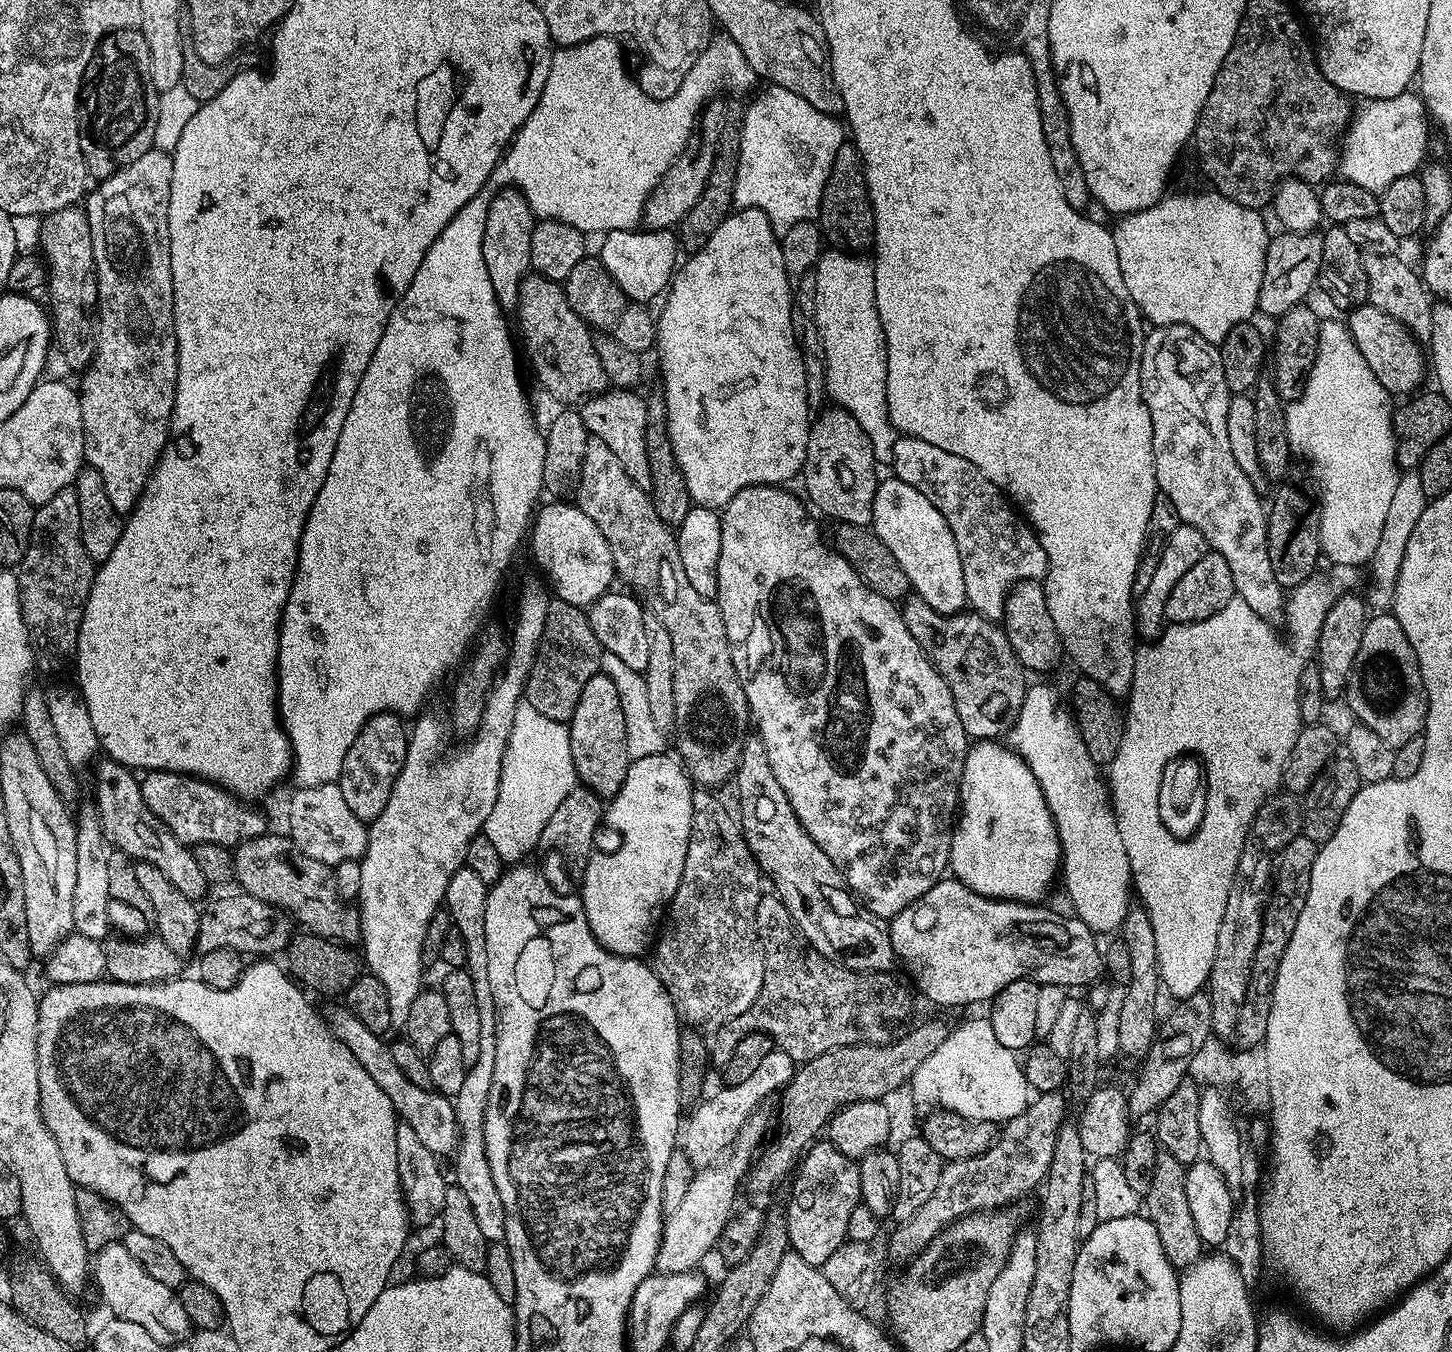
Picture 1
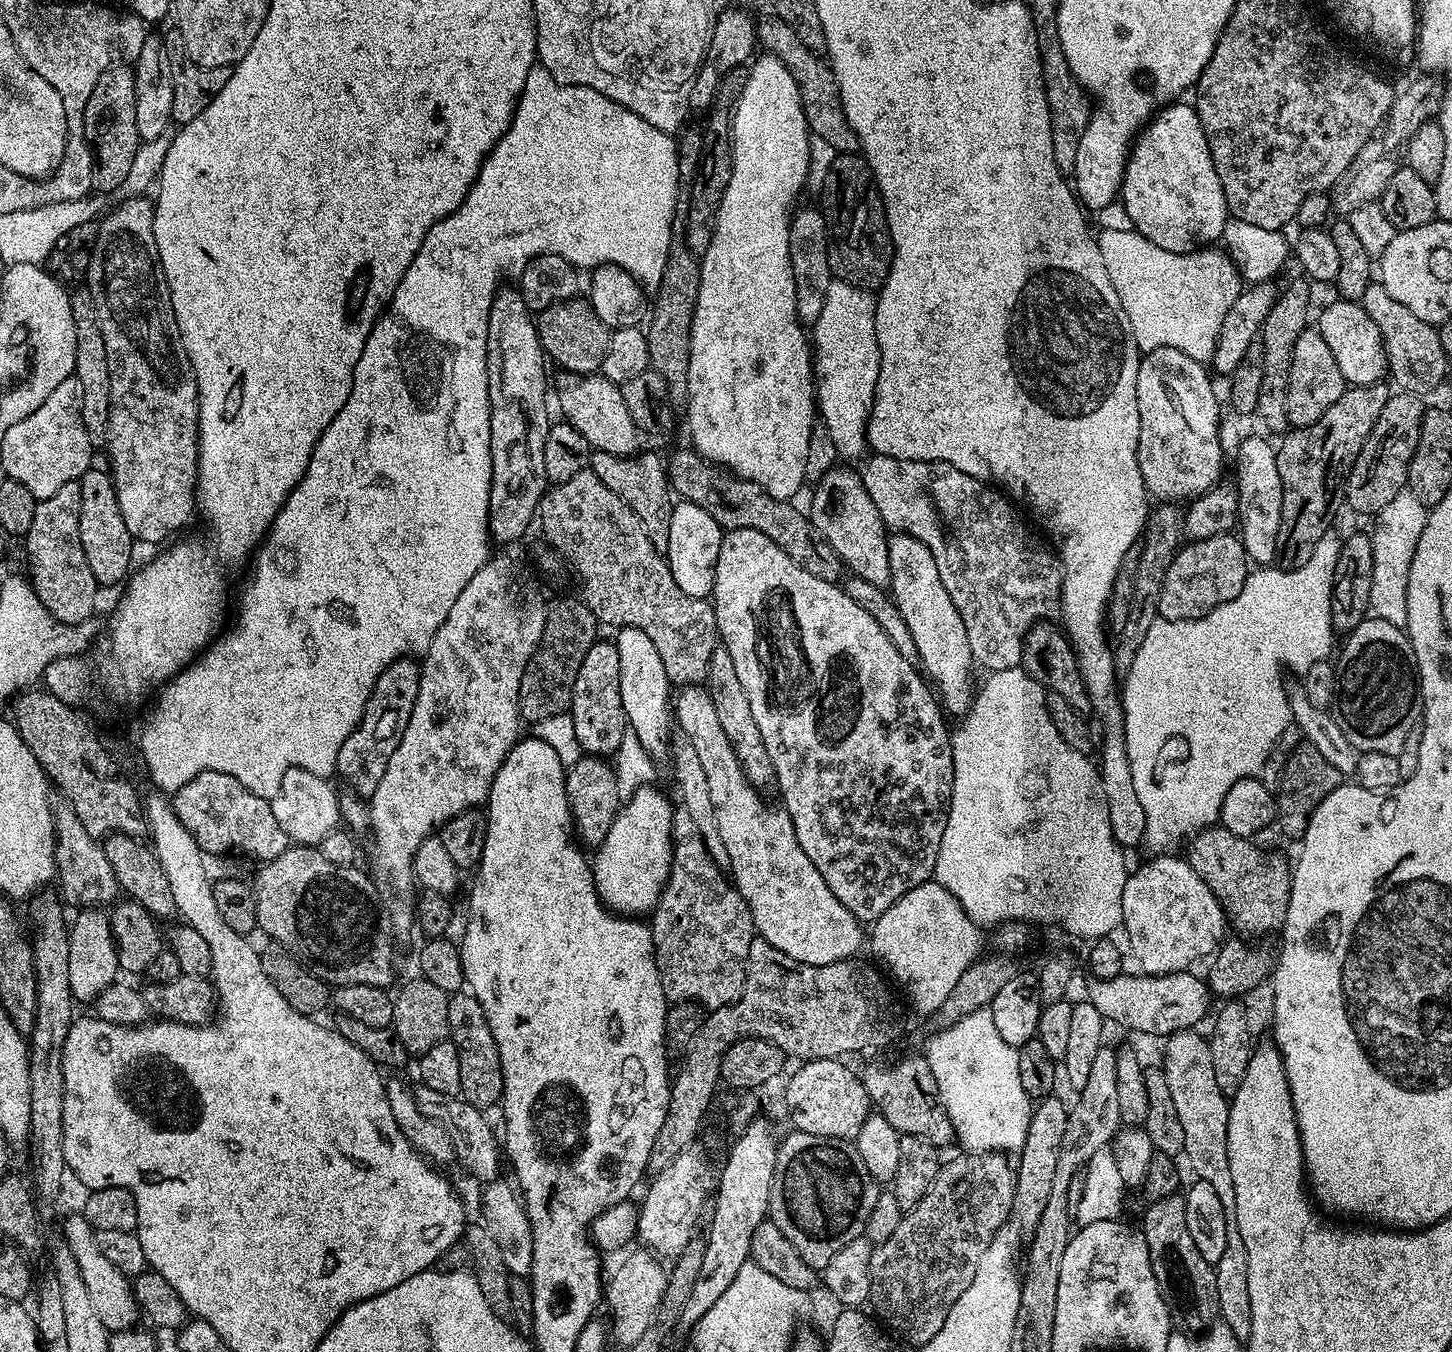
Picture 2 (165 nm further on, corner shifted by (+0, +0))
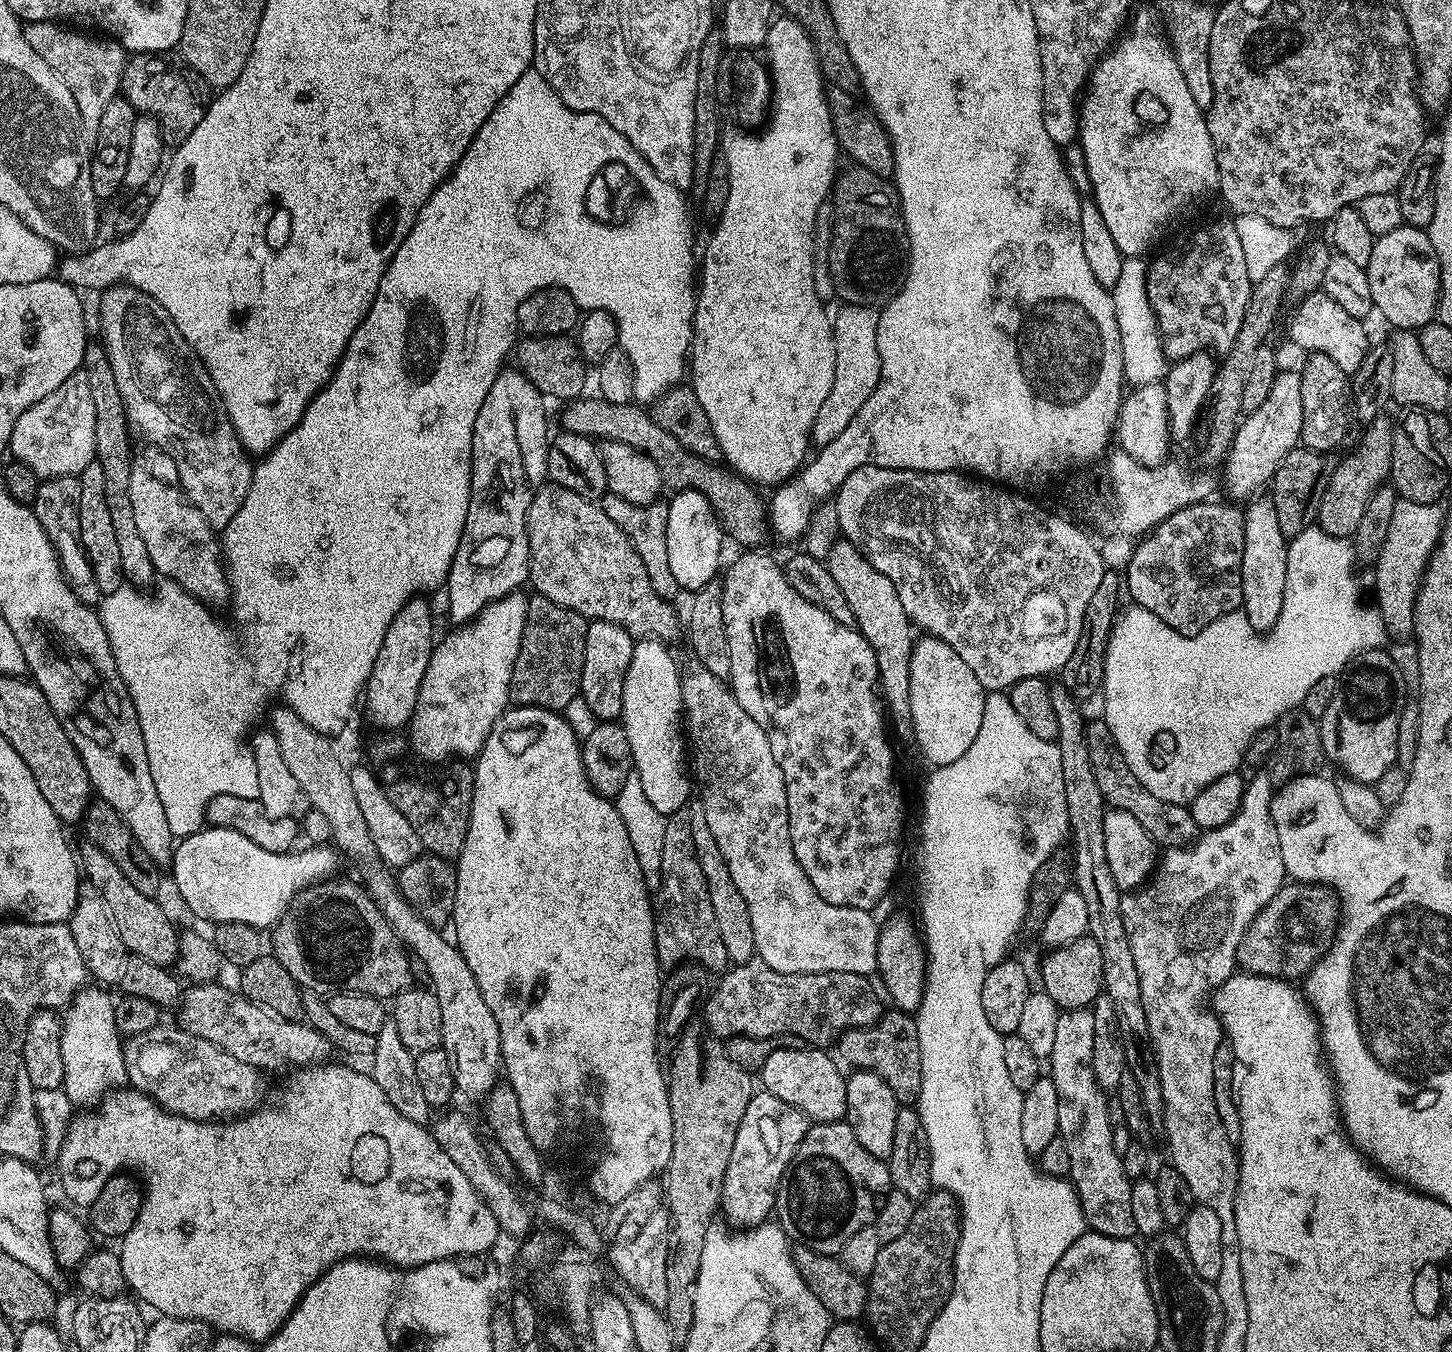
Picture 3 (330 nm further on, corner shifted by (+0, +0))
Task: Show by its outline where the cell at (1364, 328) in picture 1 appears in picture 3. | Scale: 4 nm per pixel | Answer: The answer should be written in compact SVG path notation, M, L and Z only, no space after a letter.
M1323 290L1311 292L1299 301L1296 313L1288 324L1288 336L1300 348L1305 348L1305 353L1321 352L1338 362L1343 372L1349 374L1359 373L1365 367L1364 359L1370 347L1368 336L1364 333L1364 324L1356 320L1334 298L1327 296Z

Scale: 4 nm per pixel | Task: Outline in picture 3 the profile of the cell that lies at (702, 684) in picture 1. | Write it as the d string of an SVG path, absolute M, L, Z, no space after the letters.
M548 482L537 490L528 511L530 584L550 602L574 610L589 621L614 622L633 638L665 638L674 635L676 612L671 608L672 604L655 592L642 558L629 540L629 533L620 529L600 506L599 503L574 494L574 490L566 490L560 484Z

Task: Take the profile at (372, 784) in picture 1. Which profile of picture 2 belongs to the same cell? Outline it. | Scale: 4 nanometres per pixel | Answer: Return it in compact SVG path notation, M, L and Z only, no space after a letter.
M401 658L382 670L378 682L374 682L374 690L366 702L358 726L350 738L342 742L342 750L338 750L336 772L361 798L370 798L374 790L378 790L378 782L382 782L382 774L386 774L386 766L390 766L390 754L398 750L406 722L410 722L420 685L420 664L414 661L412 658Z

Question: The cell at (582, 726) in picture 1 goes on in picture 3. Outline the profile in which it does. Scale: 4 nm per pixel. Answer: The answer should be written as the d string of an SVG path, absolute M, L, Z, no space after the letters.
M594 620L586 630L586 646L582 662L582 682L580 695L586 706L594 710L597 721L616 722L624 715L622 694L626 670L630 666L634 638L622 626L605 620Z

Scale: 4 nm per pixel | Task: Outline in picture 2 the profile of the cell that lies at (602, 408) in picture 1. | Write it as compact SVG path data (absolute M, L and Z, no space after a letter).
M593 451L589 457L589 467L606 486L631 506L646 529L651 544L664 552L669 546L670 518L673 517L675 508L671 484L661 456L659 458L654 452L642 452L625 457L612 455L606 451Z

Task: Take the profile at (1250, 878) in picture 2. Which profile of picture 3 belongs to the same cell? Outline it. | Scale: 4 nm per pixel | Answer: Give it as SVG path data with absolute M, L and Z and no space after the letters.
M1103 748L1101 751L1101 770L1096 782L1098 790L1104 796L1104 803L1109 809L1126 810L1138 818L1138 822L1152 836L1152 840L1161 849L1183 848L1195 841L1198 829L1191 811L1183 803L1171 800L1160 800L1155 791L1144 789L1145 781L1135 776L1128 769L1124 756L1116 748Z

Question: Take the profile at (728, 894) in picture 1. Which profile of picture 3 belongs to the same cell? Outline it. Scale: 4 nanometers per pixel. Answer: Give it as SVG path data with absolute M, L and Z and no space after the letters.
M684 810L674 812L666 819L660 887L654 896L656 956L664 966L695 962L701 969L724 970L730 964L729 945L724 943L716 928L716 910L710 880L704 877L704 868L696 857L696 840L692 837L692 824L686 813Z

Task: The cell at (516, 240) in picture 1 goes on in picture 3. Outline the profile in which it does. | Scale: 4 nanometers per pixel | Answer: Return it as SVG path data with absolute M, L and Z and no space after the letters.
M508 366L494 378L494 386L490 386L490 394L486 394L482 410L478 410L478 418L474 418L472 497L466 526L446 581L448 612L456 620L475 621L488 605L517 591L520 583L529 579L528 511L534 494L545 483L548 474L550 431L544 421L543 402L541 392L528 381L523 371L519 367Z

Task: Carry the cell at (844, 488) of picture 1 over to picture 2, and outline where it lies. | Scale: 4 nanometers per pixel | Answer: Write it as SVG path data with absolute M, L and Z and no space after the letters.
M835 466L815 481L813 488L816 489L810 492L811 522L840 557L843 567L850 568L851 575L887 589L892 582L888 557L889 533L878 514L878 506L874 506L866 490L863 475L857 469L855 472L852 468Z

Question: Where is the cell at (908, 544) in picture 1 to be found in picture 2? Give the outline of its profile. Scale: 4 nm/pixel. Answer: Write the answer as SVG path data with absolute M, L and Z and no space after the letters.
M907 534L889 535L888 557L892 579L890 595L902 618L906 618L906 626L910 626L919 667L930 681L941 709L949 717L962 718L972 707L974 699L974 661L966 638L966 626L962 626L962 614L958 614L958 610L954 610L954 602L948 600L938 566L921 540Z

